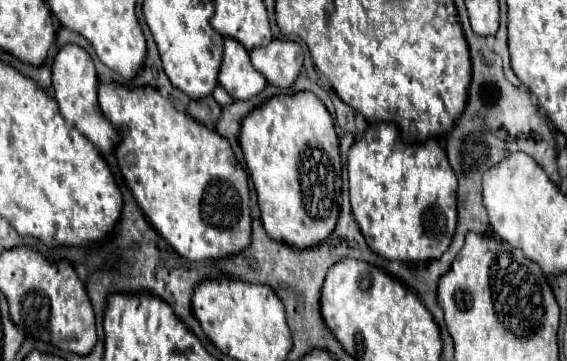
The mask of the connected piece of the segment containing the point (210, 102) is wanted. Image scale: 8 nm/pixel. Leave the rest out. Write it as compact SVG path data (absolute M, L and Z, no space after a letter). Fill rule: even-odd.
M205 97L201 101L191 101L189 103L189 115L195 121L199 121L199 123L203 123L215 131L215 123L221 117L221 105L213 97Z

